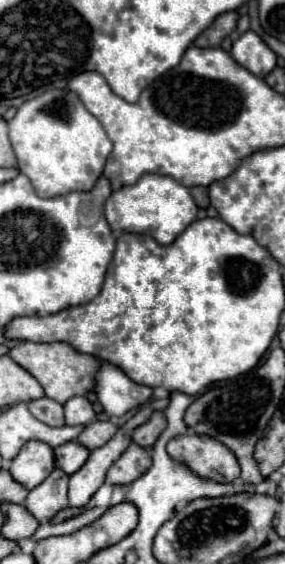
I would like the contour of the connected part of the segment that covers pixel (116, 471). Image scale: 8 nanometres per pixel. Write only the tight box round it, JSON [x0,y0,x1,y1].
[106,443,152,485]

